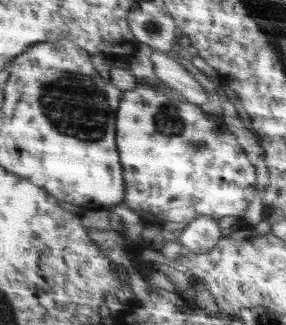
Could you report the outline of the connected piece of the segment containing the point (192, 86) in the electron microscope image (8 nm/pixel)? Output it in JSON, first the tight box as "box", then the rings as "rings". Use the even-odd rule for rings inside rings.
{"box":[151,49,209,105],"rings":[[[153,49],[151,59],[155,67],[155,75],[164,82],[171,93],[179,93],[187,102],[195,105],[209,102],[207,90],[176,60],[157,49]]]}

